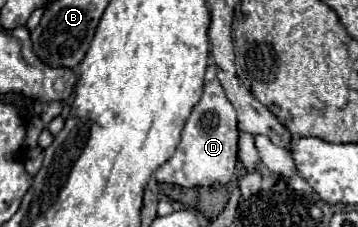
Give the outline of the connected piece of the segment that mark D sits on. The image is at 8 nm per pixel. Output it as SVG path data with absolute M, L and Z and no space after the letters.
M209 64L205 74L203 96L199 104L193 108L183 128L177 152L163 166L159 166L159 170L153 176L157 178L157 182L177 184L181 188L227 184L233 178L235 162L237 162L237 114L215 76L215 66Z

